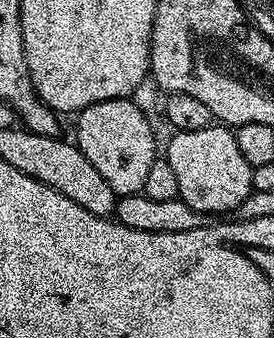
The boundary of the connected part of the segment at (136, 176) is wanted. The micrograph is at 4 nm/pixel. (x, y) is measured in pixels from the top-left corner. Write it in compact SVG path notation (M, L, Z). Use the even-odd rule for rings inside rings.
M132 97L103 100L99 104L91 104L86 110L80 111L76 115L77 138L75 138L75 145L95 166L100 176L107 180L117 196L141 193L143 180L147 180L147 172L150 170L154 158L159 154L159 146L157 150L157 142L153 139L153 126L149 123L148 116L133 101Z

